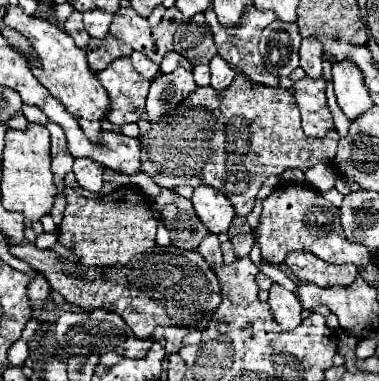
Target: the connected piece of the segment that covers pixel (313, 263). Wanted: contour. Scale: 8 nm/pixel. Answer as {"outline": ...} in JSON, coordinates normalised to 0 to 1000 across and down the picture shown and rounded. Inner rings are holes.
{"outline":[[[818,661],[760,667],[755,698],[770,709],[776,730],[792,740],[818,740],[834,751],[918,751],[939,730],[939,703],[887,698],[823,672]]]}

